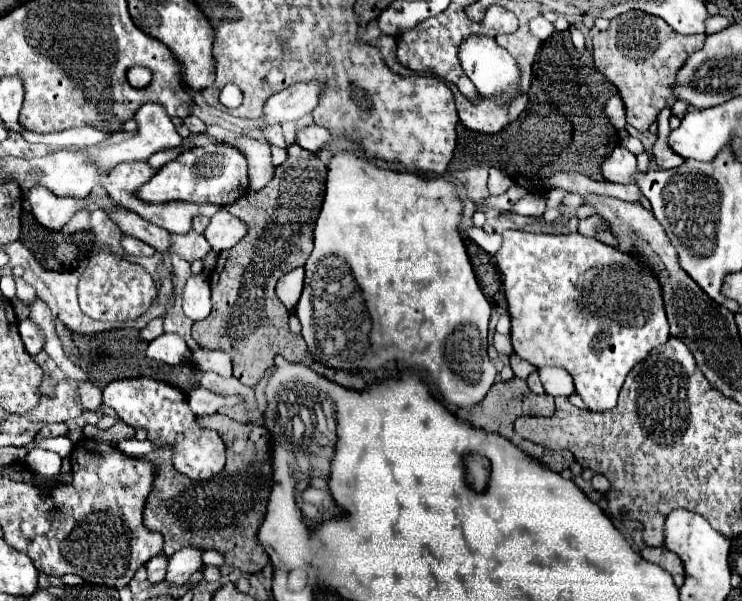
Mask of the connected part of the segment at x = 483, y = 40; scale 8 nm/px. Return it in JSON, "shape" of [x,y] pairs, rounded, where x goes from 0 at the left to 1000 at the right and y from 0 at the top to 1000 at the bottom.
{"shape":[[[639,58],[623,68],[620,75],[620,105],[625,121],[636,131],[644,155],[668,168],[671,175],[685,175],[695,161],[701,161],[701,108],[695,95],[690,95],[682,82],[677,82],[663,62]]]}

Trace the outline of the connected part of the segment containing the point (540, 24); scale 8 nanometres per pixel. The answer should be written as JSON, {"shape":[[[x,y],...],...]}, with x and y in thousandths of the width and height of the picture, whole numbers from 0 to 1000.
{"shape":[[[725,25],[725,28],[714,32],[714,55],[717,55],[720,62],[729,65],[729,68],[735,68],[747,55],[747,42],[744,42],[739,32],[733,32],[730,25]]]}

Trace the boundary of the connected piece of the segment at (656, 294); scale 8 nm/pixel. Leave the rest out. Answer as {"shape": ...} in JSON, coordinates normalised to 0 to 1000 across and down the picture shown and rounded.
{"shape":[[[679,384],[677,411],[666,424],[678,463],[678,481],[690,527],[693,587],[720,611],[760,611],[795,684],[830,677],[833,654],[849,614],[871,587],[900,567],[900,534],[889,491],[889,474],[857,431],[833,414],[811,408],[782,388],[736,391],[709,384]]]}

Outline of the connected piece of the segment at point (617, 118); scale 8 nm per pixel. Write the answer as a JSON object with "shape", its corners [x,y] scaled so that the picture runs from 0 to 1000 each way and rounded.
{"shape":[[[827,158],[827,161],[825,161],[819,171],[817,171],[814,185],[817,185],[817,191],[819,191],[822,205],[825,205],[830,215],[841,215],[841,211],[844,211],[844,195],[841,195],[841,171],[838,171],[838,165],[836,165],[833,158]]]}

